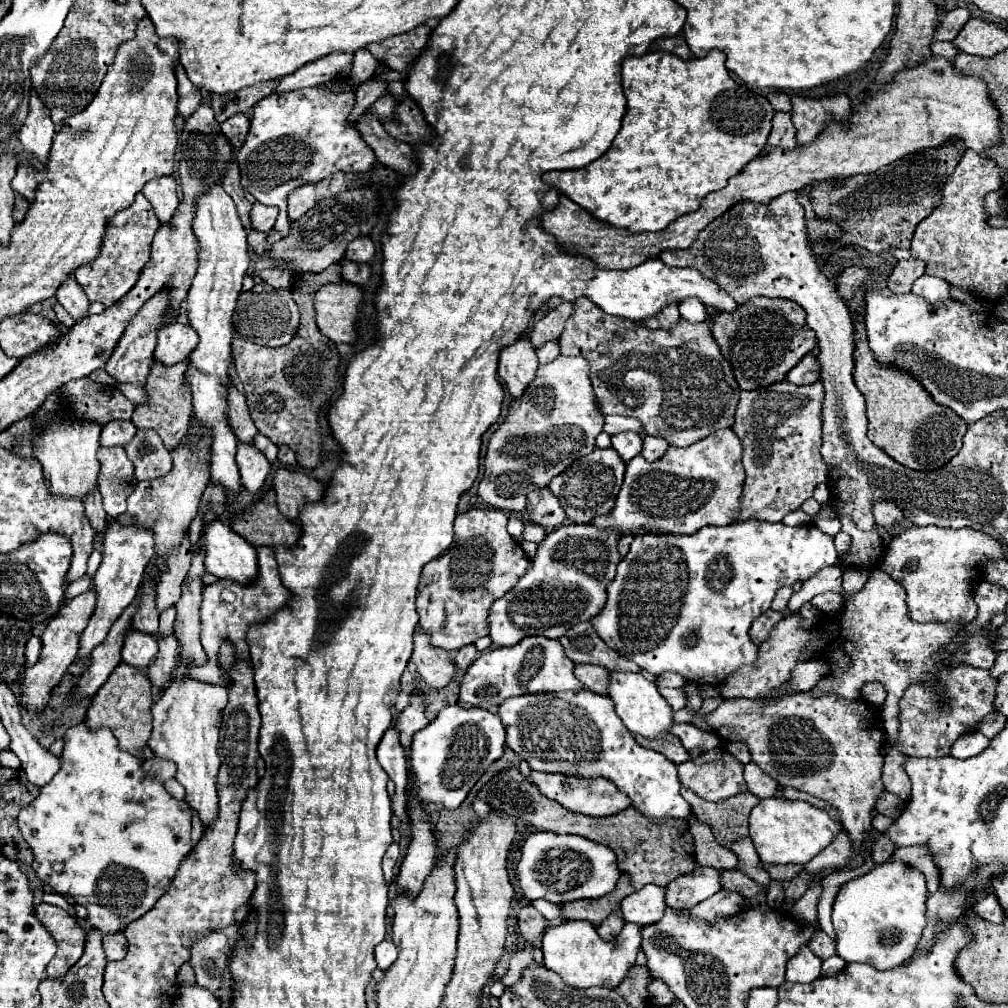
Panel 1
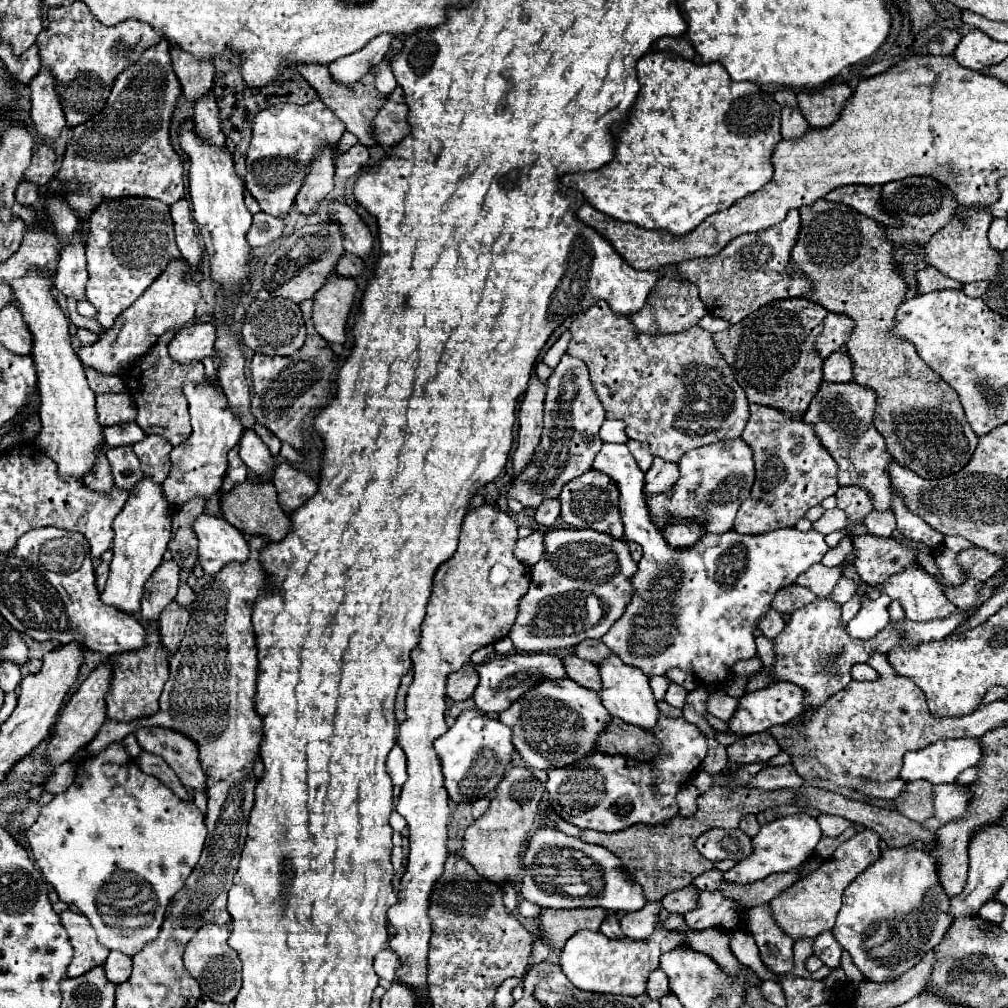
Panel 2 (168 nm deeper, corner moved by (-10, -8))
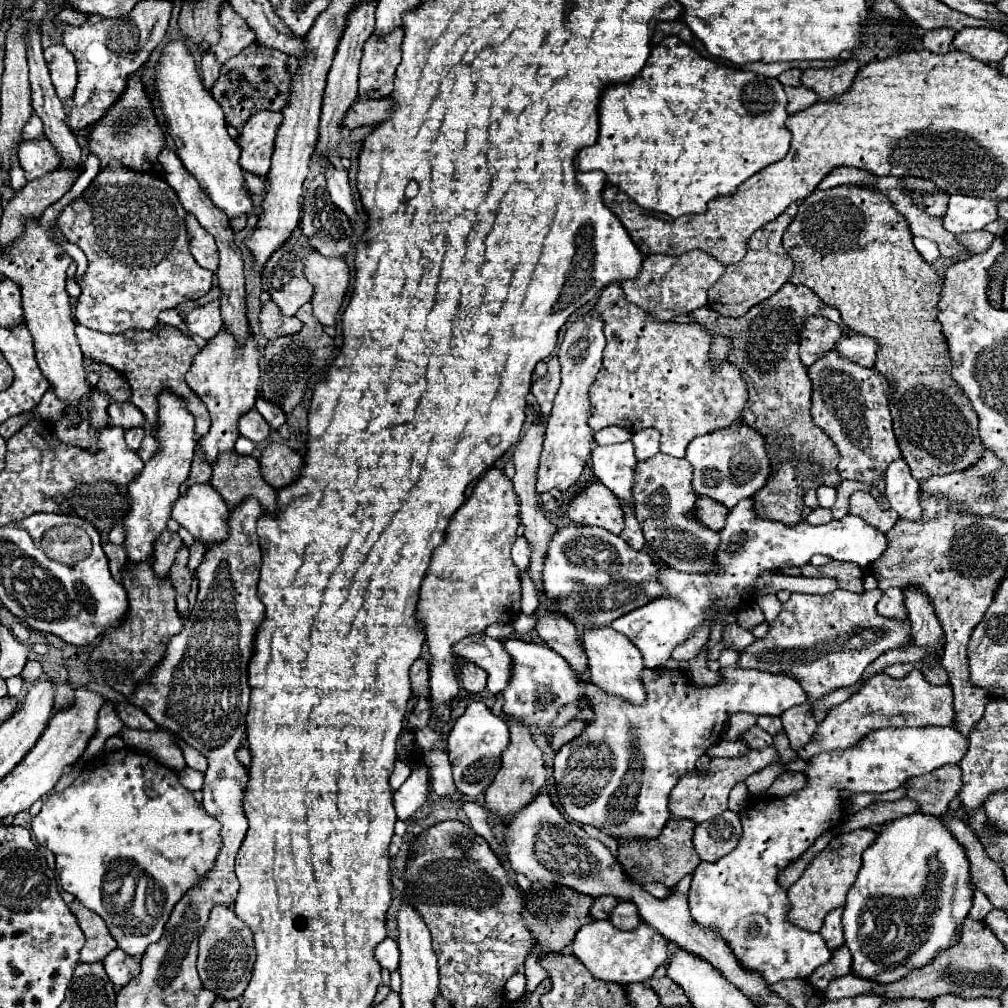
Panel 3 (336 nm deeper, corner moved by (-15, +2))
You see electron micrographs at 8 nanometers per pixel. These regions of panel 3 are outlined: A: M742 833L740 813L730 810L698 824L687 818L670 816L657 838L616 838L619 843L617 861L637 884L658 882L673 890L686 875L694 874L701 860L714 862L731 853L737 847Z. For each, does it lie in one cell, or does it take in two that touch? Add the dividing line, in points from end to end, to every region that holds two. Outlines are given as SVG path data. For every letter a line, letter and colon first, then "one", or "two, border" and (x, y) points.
A: two, border (696, 824), (693, 830), (692, 844), (701, 859)

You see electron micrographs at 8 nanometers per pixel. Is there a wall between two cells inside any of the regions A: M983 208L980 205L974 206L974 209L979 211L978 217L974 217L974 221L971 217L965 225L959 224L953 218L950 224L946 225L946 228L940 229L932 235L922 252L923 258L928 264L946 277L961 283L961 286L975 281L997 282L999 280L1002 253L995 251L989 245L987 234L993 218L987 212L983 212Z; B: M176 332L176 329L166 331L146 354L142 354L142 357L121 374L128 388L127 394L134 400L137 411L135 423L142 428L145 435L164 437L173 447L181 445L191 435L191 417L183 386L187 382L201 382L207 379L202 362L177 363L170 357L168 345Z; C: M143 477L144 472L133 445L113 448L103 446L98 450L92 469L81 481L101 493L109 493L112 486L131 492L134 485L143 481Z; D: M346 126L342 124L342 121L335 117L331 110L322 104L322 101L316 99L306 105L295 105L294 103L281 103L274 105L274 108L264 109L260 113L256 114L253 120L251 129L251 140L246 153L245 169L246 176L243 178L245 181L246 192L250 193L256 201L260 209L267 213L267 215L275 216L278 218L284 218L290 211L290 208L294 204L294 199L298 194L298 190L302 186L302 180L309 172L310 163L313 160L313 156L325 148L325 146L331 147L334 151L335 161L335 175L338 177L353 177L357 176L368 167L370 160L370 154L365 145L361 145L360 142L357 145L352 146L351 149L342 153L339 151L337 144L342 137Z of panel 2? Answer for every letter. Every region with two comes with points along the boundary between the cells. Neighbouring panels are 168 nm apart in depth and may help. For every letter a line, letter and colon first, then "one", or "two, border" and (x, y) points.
A: one
B: one
C: two, border (106, 448), (104, 450), (105, 456), (110, 465), (112, 480), (115, 485)
D: one

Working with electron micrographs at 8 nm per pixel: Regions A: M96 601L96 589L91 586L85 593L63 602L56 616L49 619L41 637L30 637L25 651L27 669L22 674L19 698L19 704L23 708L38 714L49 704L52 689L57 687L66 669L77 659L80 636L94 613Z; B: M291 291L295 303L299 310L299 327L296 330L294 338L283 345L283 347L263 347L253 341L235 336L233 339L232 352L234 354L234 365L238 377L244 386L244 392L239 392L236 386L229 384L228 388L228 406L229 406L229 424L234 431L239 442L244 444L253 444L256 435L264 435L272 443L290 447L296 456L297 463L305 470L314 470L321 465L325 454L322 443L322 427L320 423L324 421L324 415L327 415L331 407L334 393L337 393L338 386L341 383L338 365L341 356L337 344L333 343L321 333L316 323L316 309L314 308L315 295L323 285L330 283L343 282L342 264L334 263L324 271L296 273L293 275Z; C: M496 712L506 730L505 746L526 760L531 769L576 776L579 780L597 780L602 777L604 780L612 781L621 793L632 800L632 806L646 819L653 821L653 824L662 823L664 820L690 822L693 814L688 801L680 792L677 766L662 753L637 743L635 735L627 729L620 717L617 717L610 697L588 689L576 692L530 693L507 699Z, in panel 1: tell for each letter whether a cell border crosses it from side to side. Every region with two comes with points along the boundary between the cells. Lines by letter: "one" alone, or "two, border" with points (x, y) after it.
A: two, border (40, 637), (41, 650), (38, 659), (32, 666), (27, 668)
B: two, border (243, 393), (251, 420), (258, 432)
C: one

